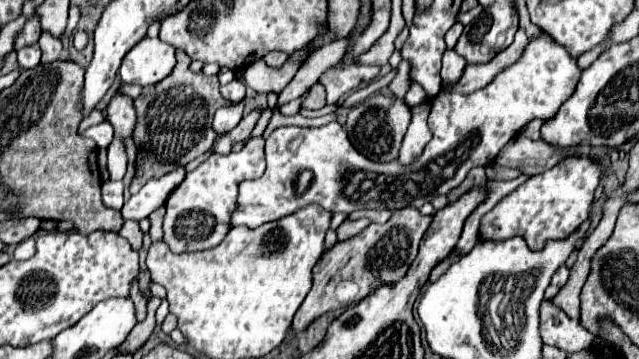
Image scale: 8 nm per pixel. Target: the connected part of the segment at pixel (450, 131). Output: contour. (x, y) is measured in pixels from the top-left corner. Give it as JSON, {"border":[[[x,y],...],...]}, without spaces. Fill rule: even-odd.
{"border":[[[542,33],[542,37],[538,37],[538,39],[534,39],[534,41],[528,43],[528,47],[526,47],[522,59],[520,59],[518,63],[514,63],[512,67],[508,67],[506,71],[502,71],[488,87],[484,87],[484,89],[480,89],[480,91],[474,91],[474,93],[470,93],[470,95],[440,91],[440,93],[434,97],[434,101],[432,101],[432,111],[430,111],[430,117],[428,117],[428,125],[430,125],[430,131],[432,131],[432,139],[430,139],[430,143],[424,147],[424,153],[422,153],[418,159],[414,159],[410,165],[402,165],[402,163],[394,163],[394,161],[392,161],[392,163],[378,163],[378,161],[370,161],[370,159],[362,157],[362,155],[352,147],[352,143],[348,141],[348,135],[346,135],[344,127],[342,127],[340,123],[336,123],[336,121],[332,121],[332,123],[328,123],[328,125],[322,125],[322,127],[278,127],[278,129],[274,129],[272,135],[266,139],[266,163],[268,163],[268,167],[266,167],[264,175],[262,175],[260,179],[254,179],[254,181],[244,181],[244,183],[240,183],[240,193],[238,193],[238,199],[236,199],[236,209],[234,209],[232,215],[230,215],[230,227],[244,225],[244,227],[256,229],[256,227],[260,227],[260,225],[264,225],[264,223],[282,219],[282,217],[286,217],[286,215],[290,215],[290,213],[294,213],[294,211],[298,211],[298,209],[302,209],[302,207],[306,207],[306,205],[310,205],[310,203],[318,203],[318,205],[322,205],[324,209],[328,209],[328,211],[332,211],[332,213],[344,211],[346,215],[352,213],[352,211],[356,211],[356,207],[360,207],[360,209],[390,209],[390,211],[396,211],[396,209],[402,209],[402,207],[416,207],[416,209],[420,209],[424,203],[430,203],[436,195],[448,195],[452,189],[456,189],[456,187],[466,179],[466,175],[468,175],[468,171],[470,171],[472,167],[476,167],[476,165],[490,165],[490,163],[496,159],[496,155],[500,153],[500,149],[502,149],[516,133],[520,133],[526,123],[530,123],[532,119],[542,119],[542,121],[552,119],[552,117],[556,115],[558,107],[560,107],[566,99],[570,99],[570,95],[574,93],[578,79],[580,79],[580,69],[578,69],[578,65],[576,65],[576,59],[574,59],[574,57],[570,59],[570,55],[568,55],[568,51],[566,51],[564,47],[560,47],[548,33]],[[304,171],[310,171],[312,175],[300,177]]]}

